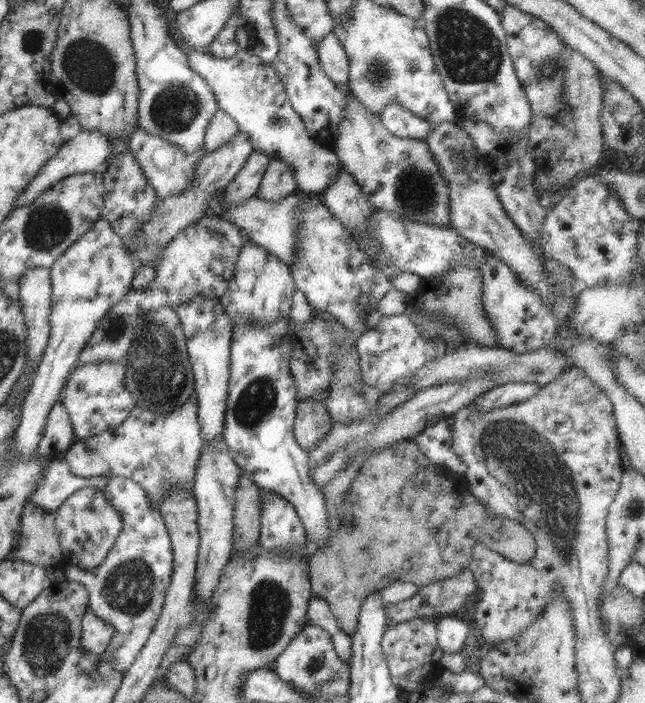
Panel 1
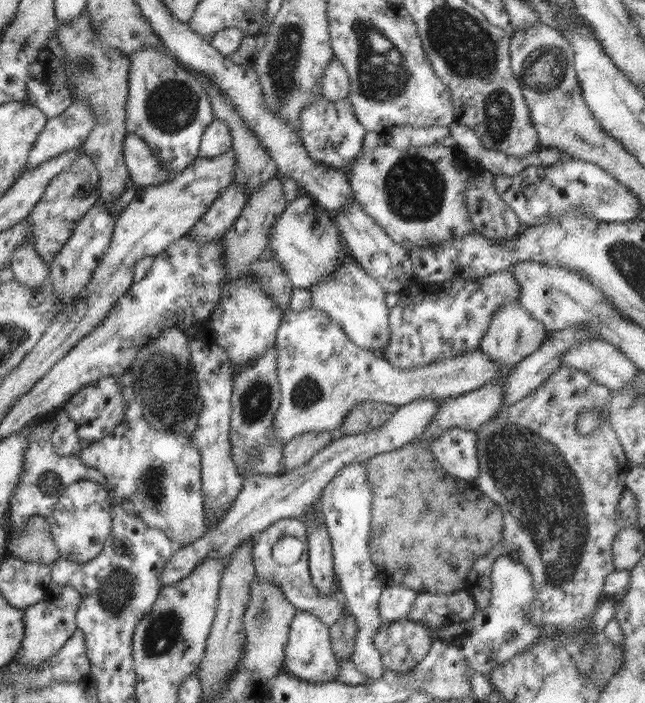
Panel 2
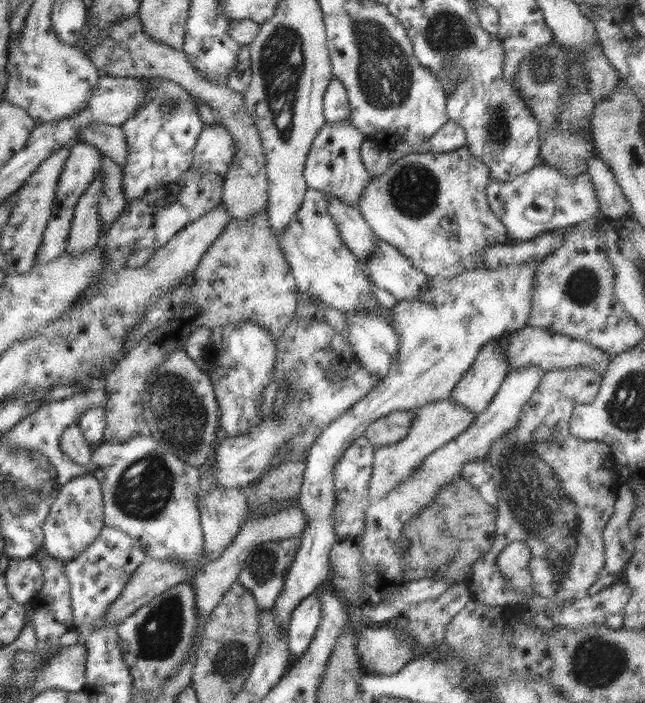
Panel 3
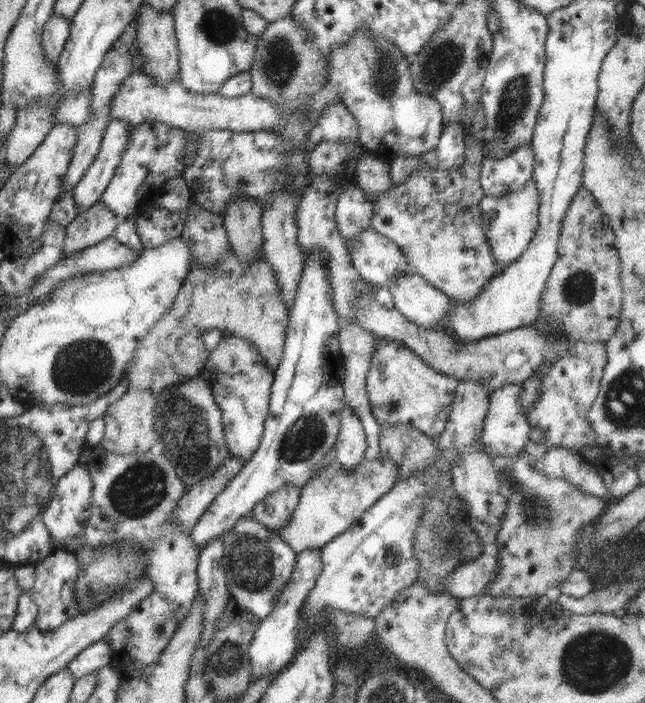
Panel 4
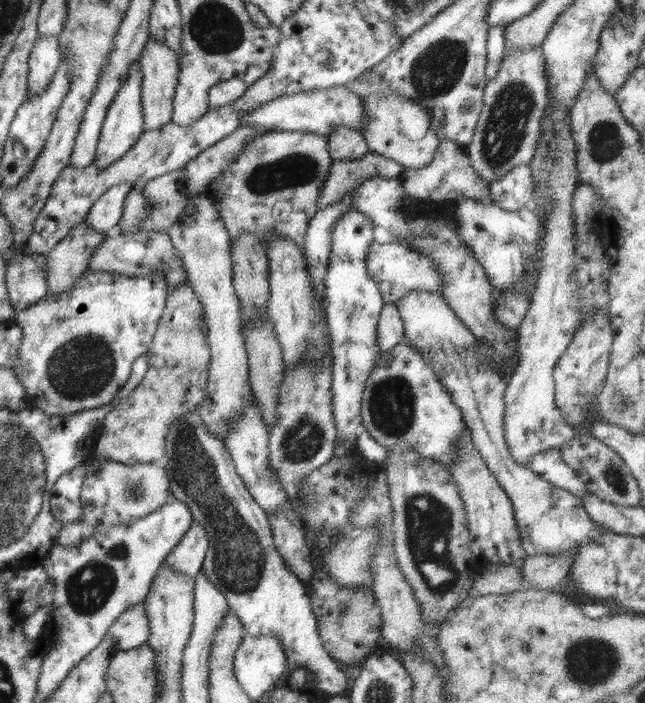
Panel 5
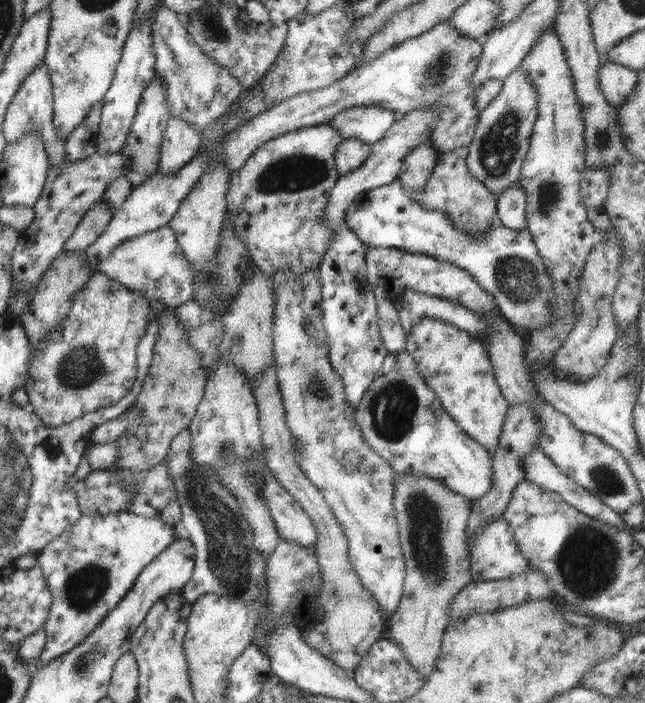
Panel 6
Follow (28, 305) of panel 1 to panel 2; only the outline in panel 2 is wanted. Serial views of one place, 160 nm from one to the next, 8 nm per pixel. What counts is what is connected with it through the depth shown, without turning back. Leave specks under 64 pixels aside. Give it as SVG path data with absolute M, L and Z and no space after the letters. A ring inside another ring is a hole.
M22 244L12 253L9 268L12 270L14 278L20 281L20 284L33 291L43 289L51 271L49 265L32 248L32 244Z

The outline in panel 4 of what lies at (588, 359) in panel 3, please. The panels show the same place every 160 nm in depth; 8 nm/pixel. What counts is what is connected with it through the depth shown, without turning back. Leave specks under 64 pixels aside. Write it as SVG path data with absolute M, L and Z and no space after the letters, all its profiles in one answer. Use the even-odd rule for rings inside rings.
M316 175L301 195L296 212L298 244L302 246L305 260L320 249L325 252L325 267L331 278L333 301L337 313L357 326L374 333L377 337L401 342L419 356L431 369L447 377L460 380L485 382L494 392L504 384L519 384L525 381L538 367L548 361L554 362L560 355L572 350L572 342L564 337L546 336L533 326L515 328L477 341L459 341L436 328L422 328L402 316L395 307L386 307L372 293L372 286L364 282L353 267L351 253L346 241L338 232L335 208L338 202L341 180L334 175Z

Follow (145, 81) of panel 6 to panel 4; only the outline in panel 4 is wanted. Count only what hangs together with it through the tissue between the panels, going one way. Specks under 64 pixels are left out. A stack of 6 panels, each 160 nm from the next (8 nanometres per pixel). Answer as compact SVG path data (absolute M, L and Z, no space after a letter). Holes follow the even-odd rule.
M114 118L107 124L96 158L72 190L77 214L87 211L99 202L120 164L132 129L130 123Z

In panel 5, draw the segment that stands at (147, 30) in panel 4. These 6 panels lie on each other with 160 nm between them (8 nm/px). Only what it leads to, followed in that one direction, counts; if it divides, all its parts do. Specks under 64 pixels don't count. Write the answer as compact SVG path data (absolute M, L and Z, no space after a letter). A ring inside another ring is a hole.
M148 38L148 43L144 45L139 65L142 79L141 106L144 119L144 130L154 130L164 126L171 120L173 112L173 100L175 98L175 88L178 82L179 59L178 54L170 50L162 41Z

